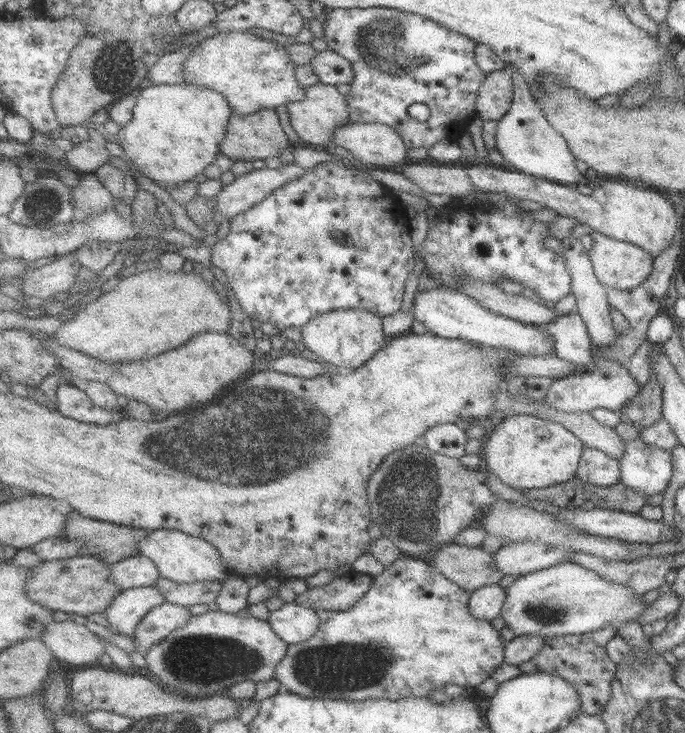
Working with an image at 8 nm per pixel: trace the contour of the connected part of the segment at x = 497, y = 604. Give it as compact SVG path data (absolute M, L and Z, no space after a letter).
M497 583L475 591L470 599L469 611L479 620L499 618L507 600L507 589Z

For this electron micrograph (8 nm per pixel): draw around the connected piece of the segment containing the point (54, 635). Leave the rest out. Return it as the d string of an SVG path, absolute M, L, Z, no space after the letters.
M74 621L50 622L39 636L56 655L70 664L89 664L105 654L106 644L84 624Z

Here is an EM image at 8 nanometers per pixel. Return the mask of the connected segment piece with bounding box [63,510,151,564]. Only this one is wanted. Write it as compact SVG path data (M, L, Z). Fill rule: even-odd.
M73 510L63 536L71 541L83 541L81 555L99 557L114 564L140 554L138 543L149 534L151 532L147 529L88 518Z

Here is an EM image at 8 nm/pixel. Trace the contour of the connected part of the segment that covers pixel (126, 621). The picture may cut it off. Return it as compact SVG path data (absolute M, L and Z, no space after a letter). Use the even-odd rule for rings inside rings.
M141 586L121 592L103 613L115 632L133 637L145 616L165 603L165 595L155 586Z

